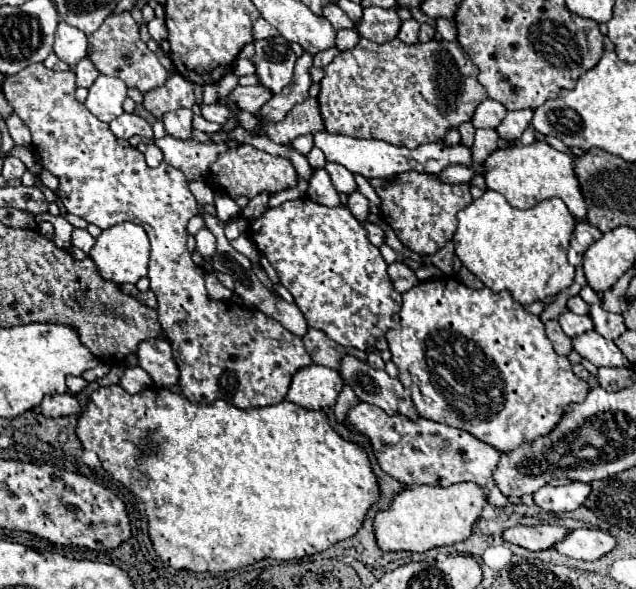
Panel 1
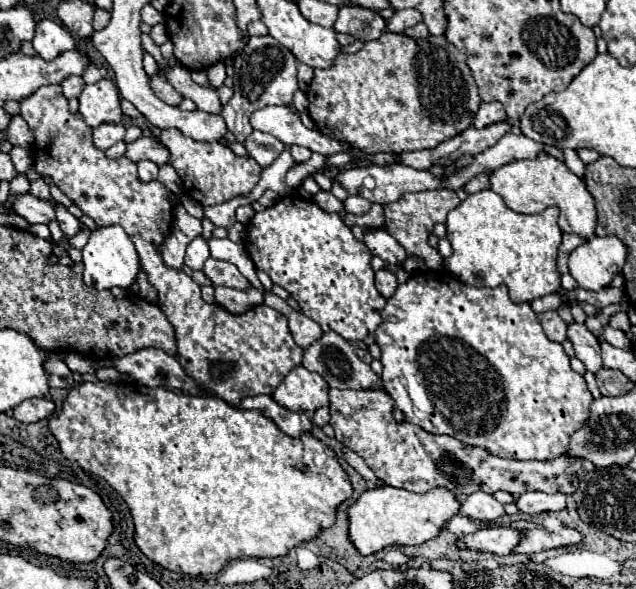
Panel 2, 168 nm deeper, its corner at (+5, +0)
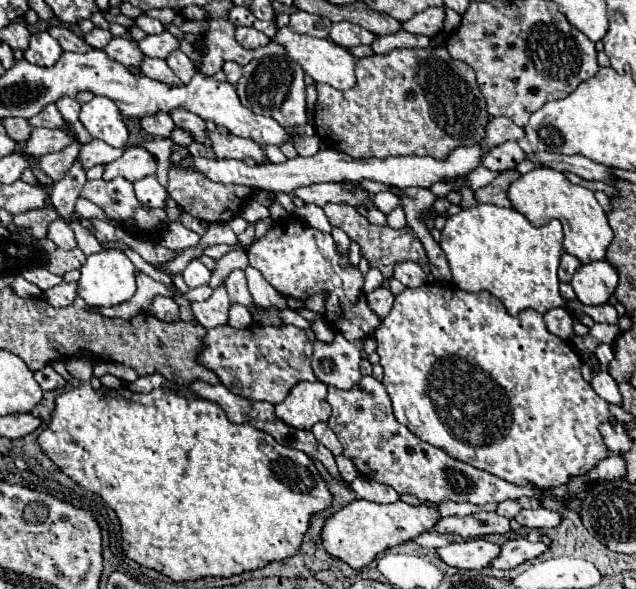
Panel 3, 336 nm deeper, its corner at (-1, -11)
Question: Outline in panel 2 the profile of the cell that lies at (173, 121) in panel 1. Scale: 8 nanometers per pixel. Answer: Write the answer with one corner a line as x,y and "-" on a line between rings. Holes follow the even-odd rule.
164,129
160,135
160,141
170,151
170,157
172,157
170,163
182,179
184,193
190,195
200,205
218,205
234,197
248,195
260,181
262,167
250,155
240,157
218,141
212,141
212,143
196,141
182,135
178,129

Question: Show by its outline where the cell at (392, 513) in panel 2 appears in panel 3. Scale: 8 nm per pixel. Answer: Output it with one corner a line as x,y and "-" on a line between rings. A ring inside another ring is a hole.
352,500
338,512
326,518
322,526
322,544
328,554
344,560
354,570
368,566
380,552
404,544
414,536
428,532
438,522
440,514
428,506
410,506
402,500
394,504
376,504
368,500

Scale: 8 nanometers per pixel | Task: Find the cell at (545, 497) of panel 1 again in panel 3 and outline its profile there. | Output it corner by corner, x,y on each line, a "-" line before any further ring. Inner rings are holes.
546,508
520,510
520,514
514,520
520,526
528,526
528,528
554,528
560,524
560,514
558,512
546,512

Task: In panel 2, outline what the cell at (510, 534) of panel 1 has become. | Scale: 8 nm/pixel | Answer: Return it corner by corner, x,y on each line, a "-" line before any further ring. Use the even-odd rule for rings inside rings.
496,525
496,527
488,527
488,529
478,529
476,533
466,535
464,539
458,541
458,545
476,549
476,551
496,553
496,555
508,555
520,543
522,537
524,537
522,529

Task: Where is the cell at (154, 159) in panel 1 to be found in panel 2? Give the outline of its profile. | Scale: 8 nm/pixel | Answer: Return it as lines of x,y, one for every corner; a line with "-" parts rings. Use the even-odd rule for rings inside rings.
140,161
138,163
138,177
140,181
150,181
158,177
158,165
152,161

